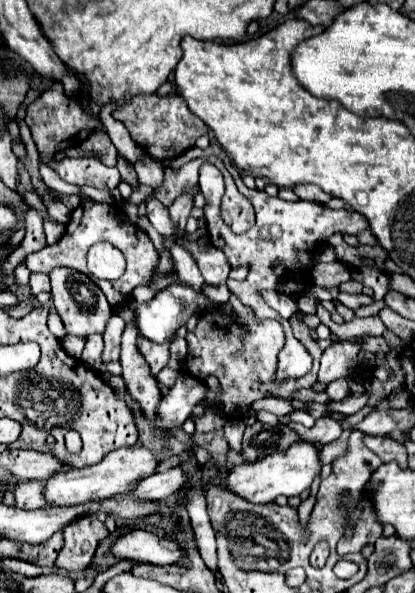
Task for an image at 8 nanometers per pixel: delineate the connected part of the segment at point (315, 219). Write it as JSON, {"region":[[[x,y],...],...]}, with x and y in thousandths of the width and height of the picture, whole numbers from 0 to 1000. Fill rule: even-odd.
{"region":[[[506,243],[496,253],[482,253],[482,250],[458,250],[453,256],[434,260],[424,270],[410,273],[414,283],[434,283],[443,280],[448,273],[477,266],[477,263],[530,263],[535,273],[545,280],[554,280],[554,293],[564,293],[564,307],[569,314],[578,317],[578,324],[602,337],[602,344],[612,347],[617,354],[617,378],[588,391],[588,395],[564,395],[530,368],[530,351],[501,351],[501,341],[492,347],[492,368],[496,368],[496,378],[501,378],[501,395],[506,395],[506,408],[530,418],[545,435],[549,435],[549,445],[559,455],[578,452],[578,449],[598,449],[598,465],[593,472],[573,476],[573,472],[549,472],[549,486],[559,496],[569,496],[583,509],[598,513],[598,519],[612,523],[612,533],[622,543],[636,543],[636,540],[670,540],[680,550],[684,550],[684,560],[689,560],[689,577],[684,587],[675,592],[670,600],[670,627],[665,627],[665,641],[684,641],[684,637],[718,637],[718,634],[733,634],[742,631],[742,624],[752,621],[752,600],[740,594],[733,583],[708,570],[704,563],[704,553],[699,553],[699,543],[689,536],[680,536],[660,519],[651,519],[641,513],[641,506],[631,503],[627,489],[641,489],[641,486],[655,486],[665,489],[670,476],[675,472],[704,472],[708,476],[708,462],[718,455],[728,455],[728,462],[737,469],[742,465],[742,452],[733,452],[723,442],[718,442],[718,428],[737,425],[747,432],[757,432],[761,418],[766,418],[766,408],[781,411],[805,391],[829,391],[829,395],[843,395],[843,398],[863,398],[872,388],[892,384],[887,381],[887,371],[882,364],[872,364],[867,358],[848,354],[848,351],[824,351],[824,354],[800,354],[790,351],[786,344],[766,344],[766,341],[742,341],[742,337],[713,337],[713,341],[689,341],[680,334],[651,334],[641,331],[641,324],[631,320],[602,320],[583,310],[583,300],[569,287],[569,280],[559,277],[559,270],[549,266],[549,260],[525,246],[525,243]],[[675,442],[684,449],[684,462],[670,465],[660,459],[660,445]]]}

